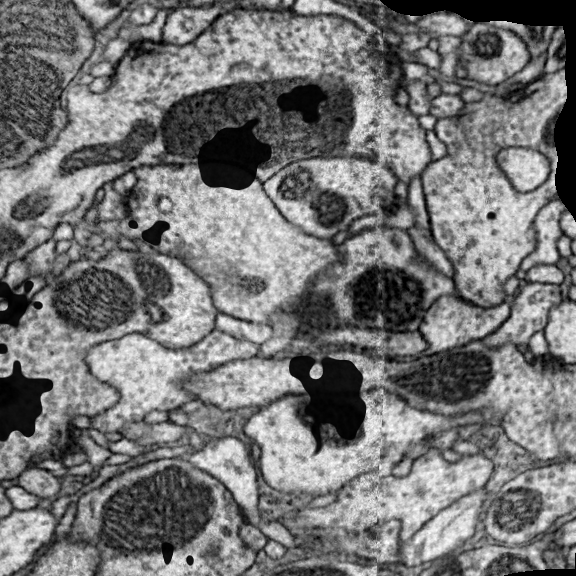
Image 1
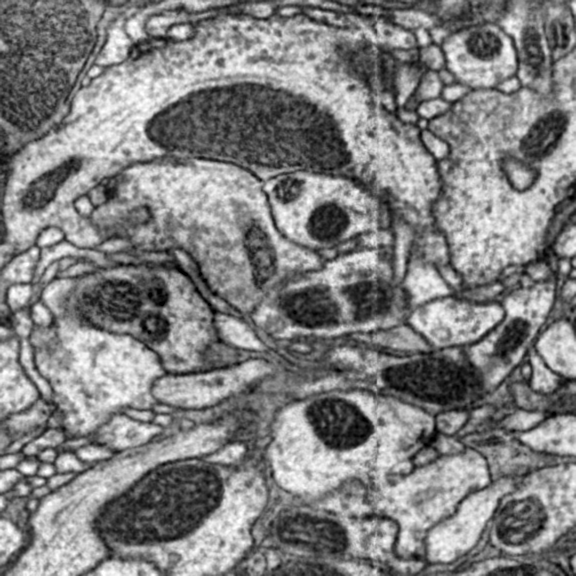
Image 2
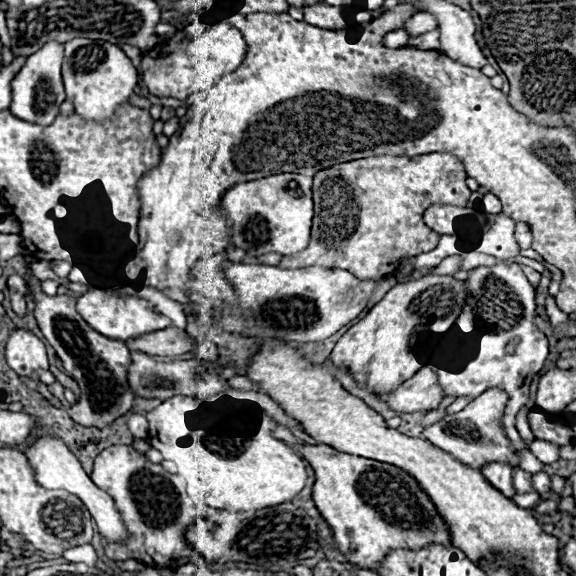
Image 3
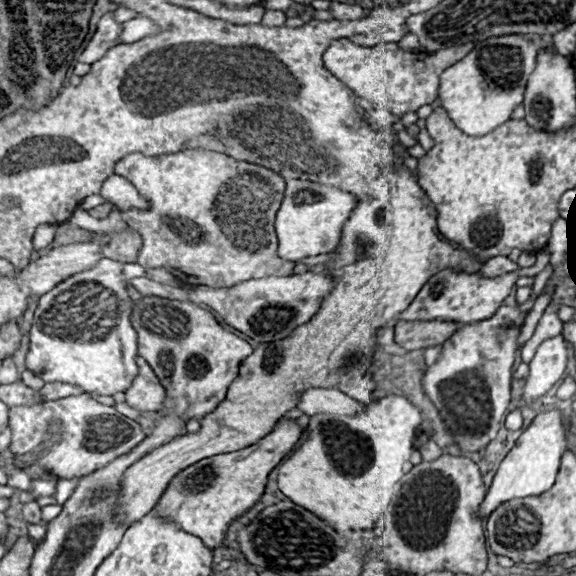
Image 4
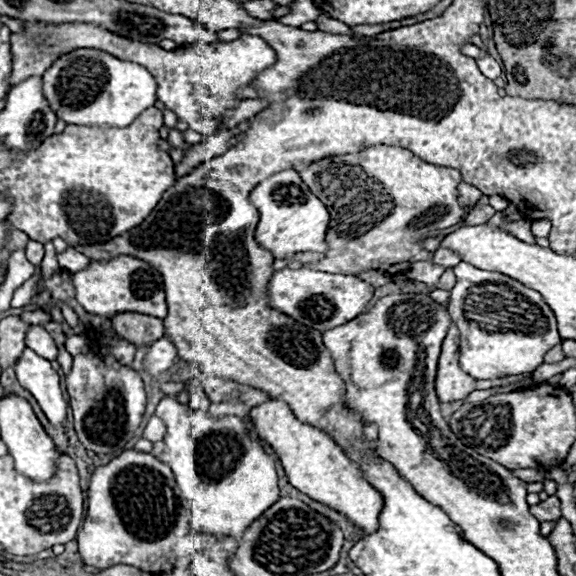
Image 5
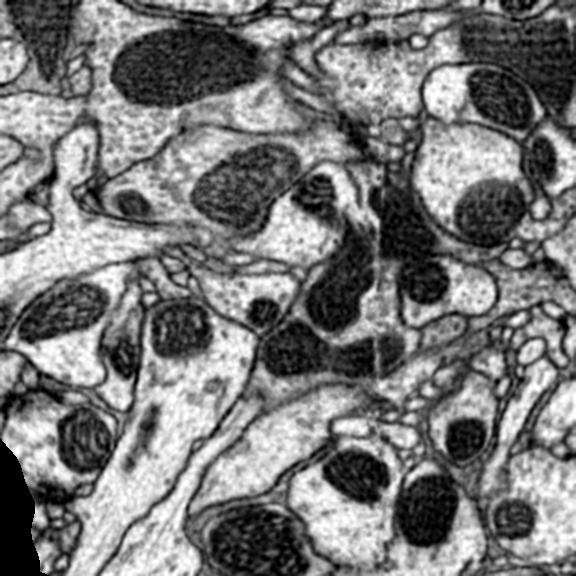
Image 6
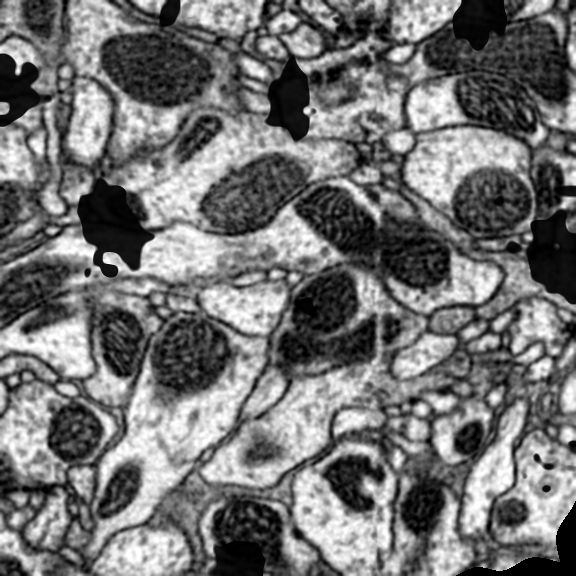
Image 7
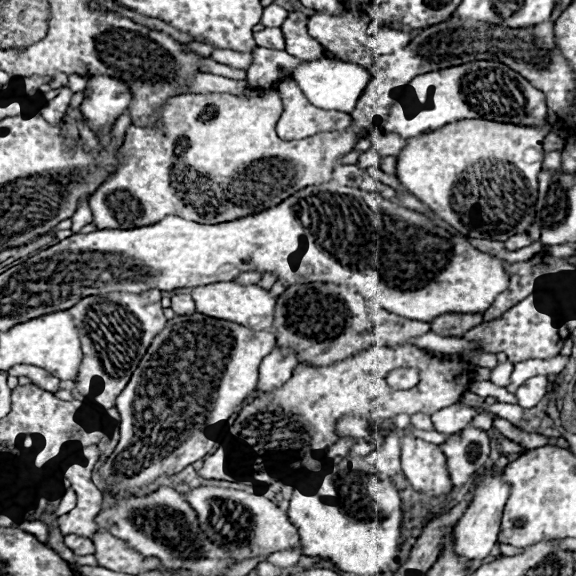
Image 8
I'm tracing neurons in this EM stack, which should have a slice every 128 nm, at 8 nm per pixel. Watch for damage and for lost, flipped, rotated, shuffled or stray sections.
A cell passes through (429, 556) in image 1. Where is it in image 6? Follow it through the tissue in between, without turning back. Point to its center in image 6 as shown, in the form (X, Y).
(567, 408)

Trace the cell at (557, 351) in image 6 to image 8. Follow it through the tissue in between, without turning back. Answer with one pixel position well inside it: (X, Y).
(532, 329)

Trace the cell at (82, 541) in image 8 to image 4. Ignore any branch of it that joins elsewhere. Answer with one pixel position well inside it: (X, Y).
(32, 512)

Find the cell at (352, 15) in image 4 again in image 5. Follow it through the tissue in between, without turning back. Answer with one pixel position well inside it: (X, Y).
(260, 8)

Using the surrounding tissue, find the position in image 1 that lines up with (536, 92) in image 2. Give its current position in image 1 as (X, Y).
(539, 99)

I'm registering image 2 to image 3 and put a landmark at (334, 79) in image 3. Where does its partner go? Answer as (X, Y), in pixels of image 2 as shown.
(230, 77)

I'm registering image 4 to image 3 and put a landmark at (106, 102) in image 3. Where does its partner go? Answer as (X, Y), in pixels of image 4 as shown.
(476, 98)

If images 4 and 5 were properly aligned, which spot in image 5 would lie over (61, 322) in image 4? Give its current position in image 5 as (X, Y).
(523, 317)

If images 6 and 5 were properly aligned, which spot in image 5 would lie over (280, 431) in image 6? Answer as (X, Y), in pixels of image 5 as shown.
(286, 422)

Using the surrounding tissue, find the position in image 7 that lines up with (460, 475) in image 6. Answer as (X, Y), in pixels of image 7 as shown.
(458, 468)

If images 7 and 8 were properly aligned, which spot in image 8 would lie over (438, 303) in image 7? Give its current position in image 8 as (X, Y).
(436, 312)

